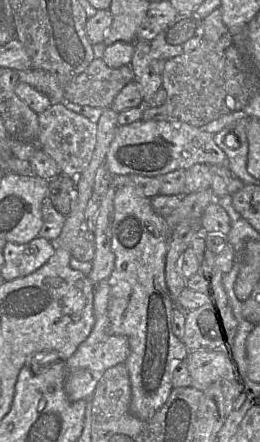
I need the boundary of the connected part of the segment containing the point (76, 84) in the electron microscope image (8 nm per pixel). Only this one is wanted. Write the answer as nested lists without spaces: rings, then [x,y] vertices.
[[[93,59],[86,70],[63,89],[63,100],[105,109],[134,78],[130,65],[111,68],[102,59]]]

